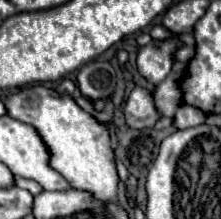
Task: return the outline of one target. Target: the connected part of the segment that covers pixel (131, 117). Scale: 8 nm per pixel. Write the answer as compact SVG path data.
M135 86L129 92L127 102L123 106L123 114L125 114L127 126L133 130L153 128L155 122L159 120L159 112L155 112L151 92L145 88L139 88L139 86Z

